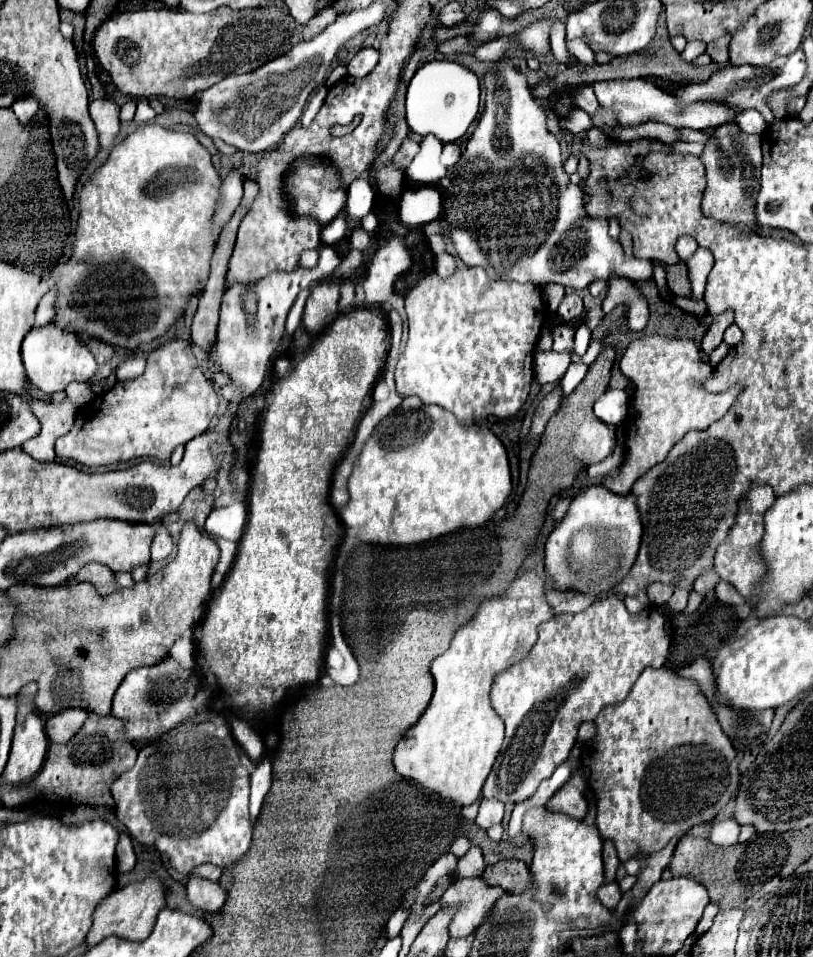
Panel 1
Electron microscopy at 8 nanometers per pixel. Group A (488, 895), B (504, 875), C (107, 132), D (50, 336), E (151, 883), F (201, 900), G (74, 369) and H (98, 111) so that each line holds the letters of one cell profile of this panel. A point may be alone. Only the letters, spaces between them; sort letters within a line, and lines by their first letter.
A
B
C H
D G
E
F

